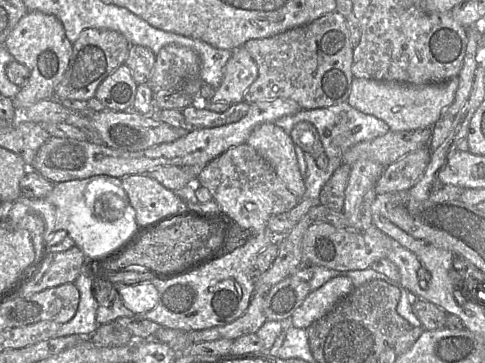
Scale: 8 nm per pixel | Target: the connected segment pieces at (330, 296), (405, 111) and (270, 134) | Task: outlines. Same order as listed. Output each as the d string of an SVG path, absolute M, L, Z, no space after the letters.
M347 276L330 279L320 288L309 293L302 304L293 312L291 320L293 327L307 329L313 322L326 315L355 287Z
M458 76L442 83L425 85L385 82L354 77L347 102L360 112L383 120L391 131L432 128L442 112L454 101L458 84Z
M275 123L260 124L253 129L246 142L273 168L279 179L298 198L303 198L306 187L295 153L295 144Z

